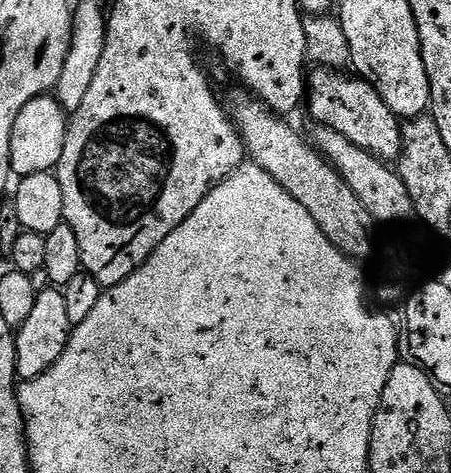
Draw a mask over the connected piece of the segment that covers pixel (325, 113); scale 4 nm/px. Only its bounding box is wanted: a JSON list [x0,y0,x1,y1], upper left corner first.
[305,70,403,160]

